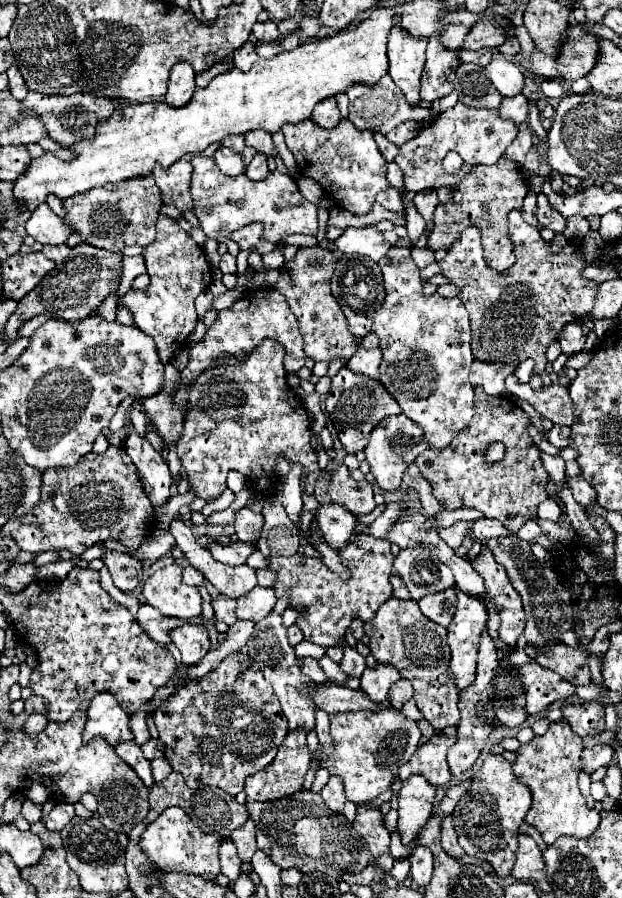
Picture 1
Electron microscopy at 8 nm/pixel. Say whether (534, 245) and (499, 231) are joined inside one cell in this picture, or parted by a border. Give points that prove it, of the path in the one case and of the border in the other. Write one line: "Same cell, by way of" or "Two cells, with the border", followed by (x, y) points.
Two cells, with the border (511, 266), (515, 264), (516, 256), (514, 253), (514, 244), (509, 234), (510, 226), (508, 221), (508, 215), (513, 210), (521, 211)

